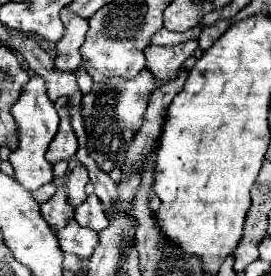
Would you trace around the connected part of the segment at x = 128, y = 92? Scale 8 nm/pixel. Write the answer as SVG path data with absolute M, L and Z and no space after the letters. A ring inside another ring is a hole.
M143 69L135 79L107 77L101 83L93 83L91 91L81 99L81 115L85 121L87 133L87 151L95 163L109 173L115 167L121 167L127 157L127 147L135 133L141 129L147 103L155 91L155 77L149 69Z

